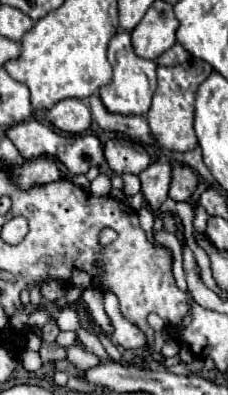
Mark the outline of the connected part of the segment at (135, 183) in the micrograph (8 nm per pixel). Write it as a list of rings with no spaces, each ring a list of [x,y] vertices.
[[[123,173],[123,175],[121,175],[121,179],[125,181],[125,189],[123,189],[123,195],[125,195],[125,197],[127,197],[127,195],[135,195],[135,193],[139,193],[141,183],[139,183],[139,177],[137,177],[137,175]]]

